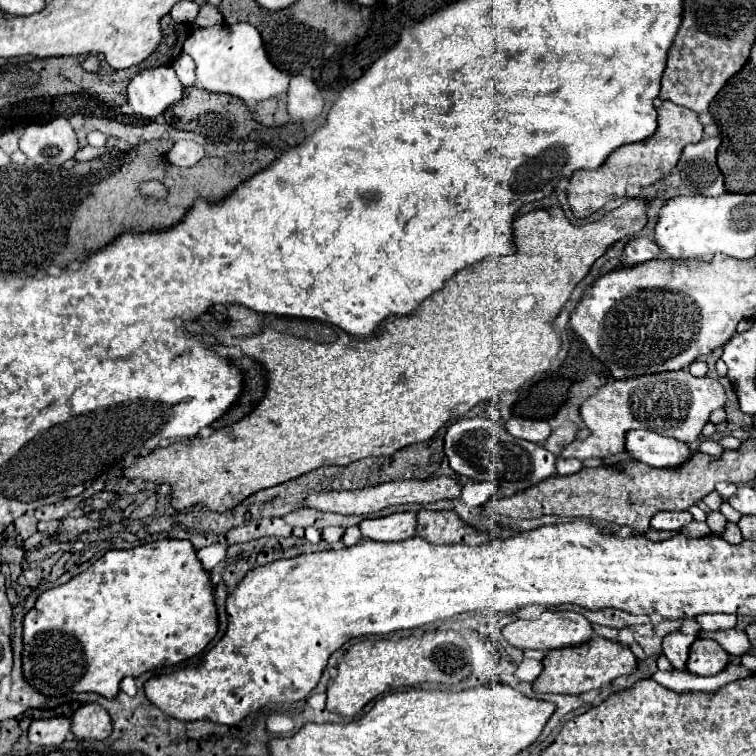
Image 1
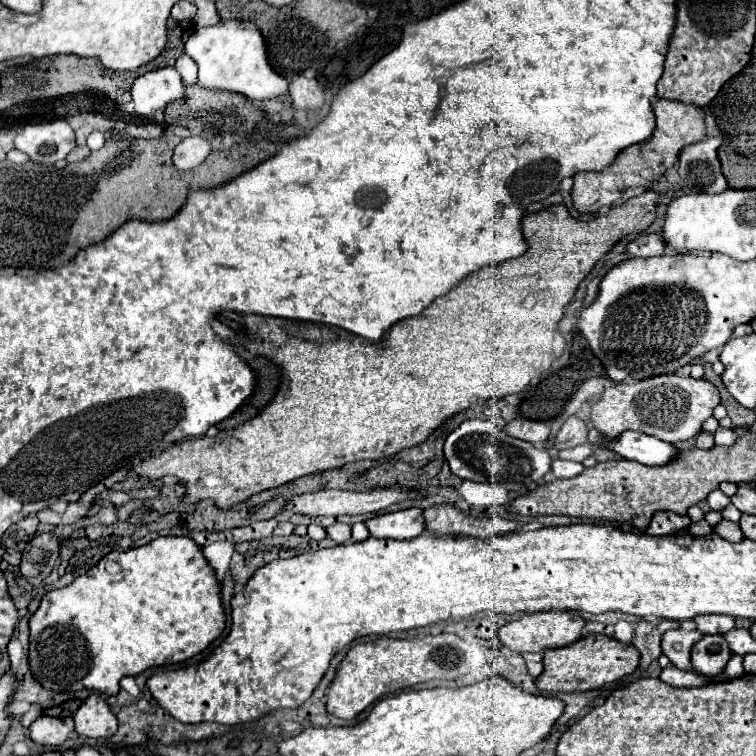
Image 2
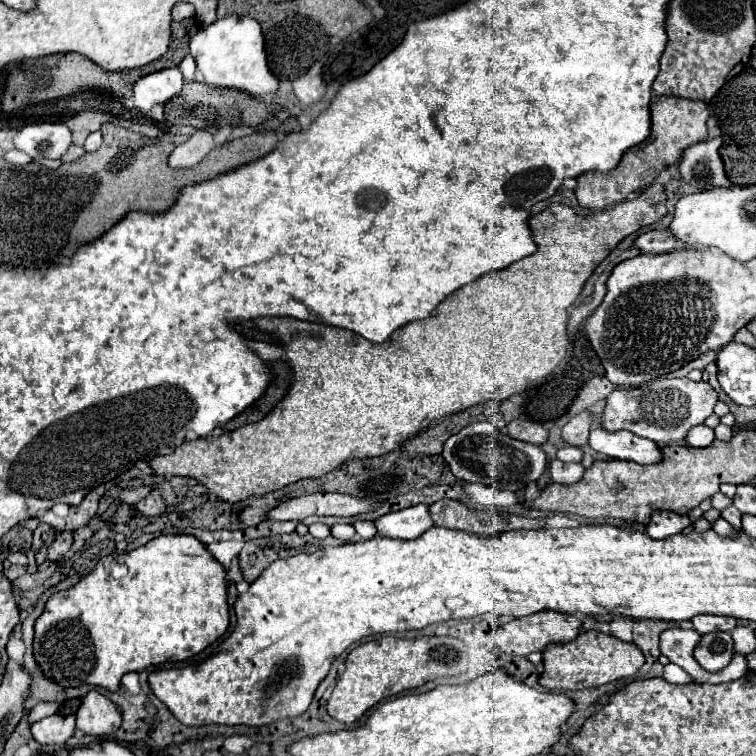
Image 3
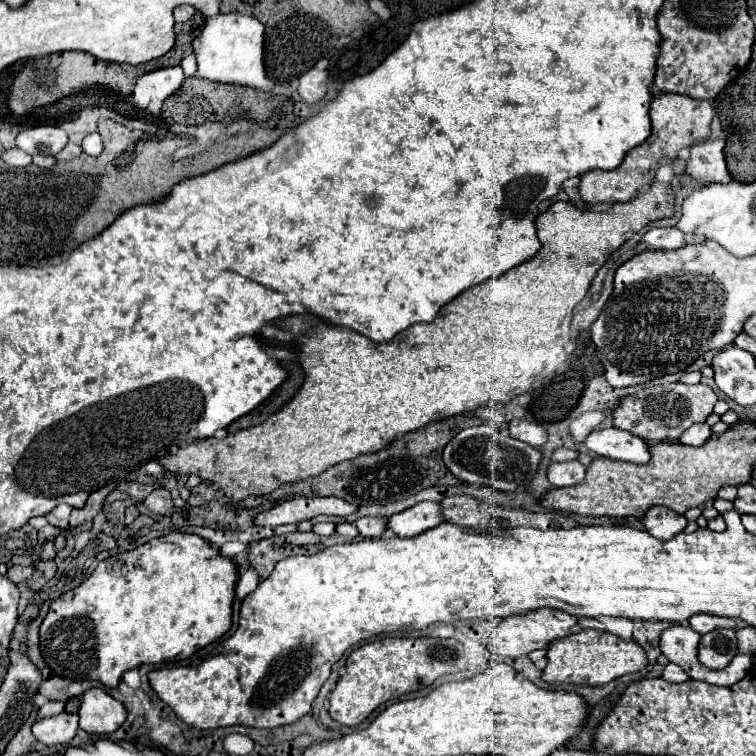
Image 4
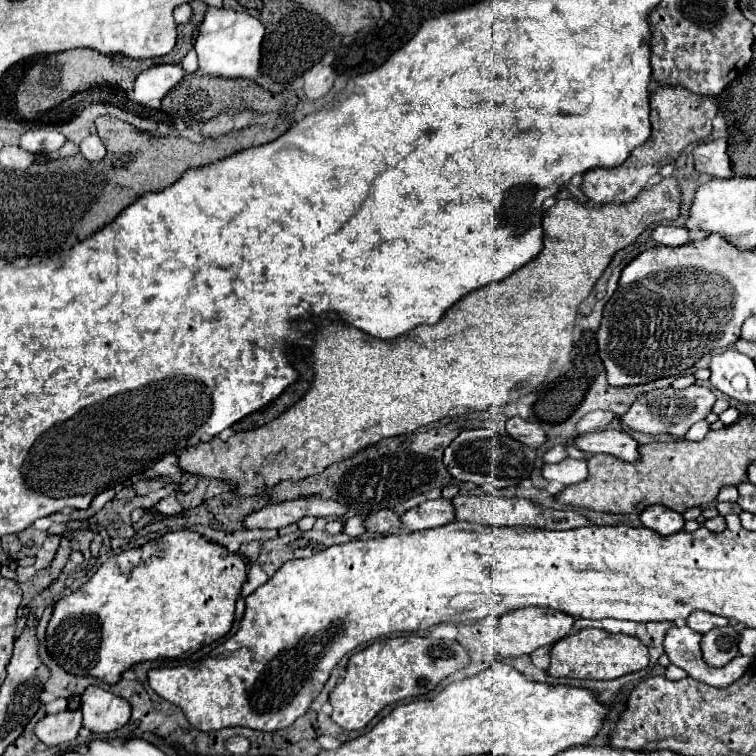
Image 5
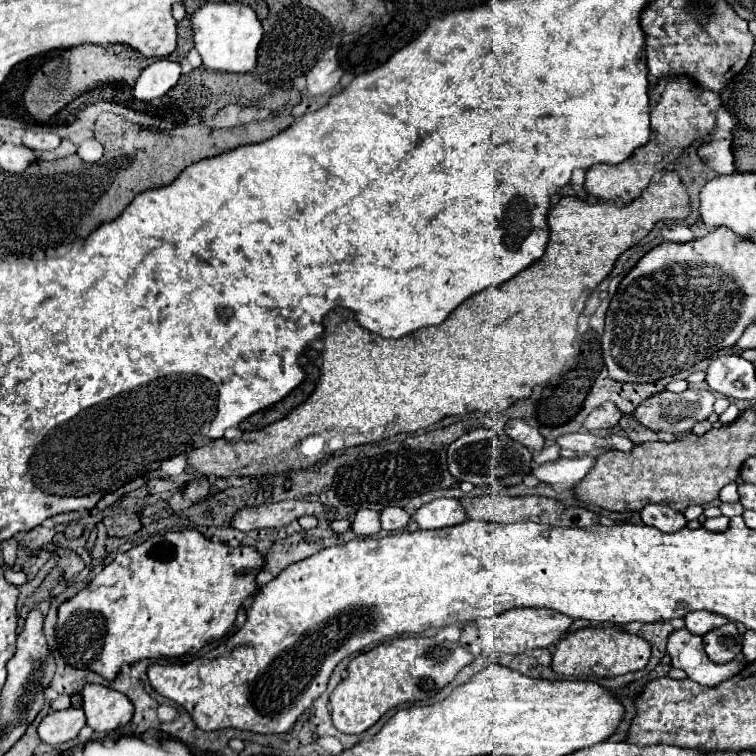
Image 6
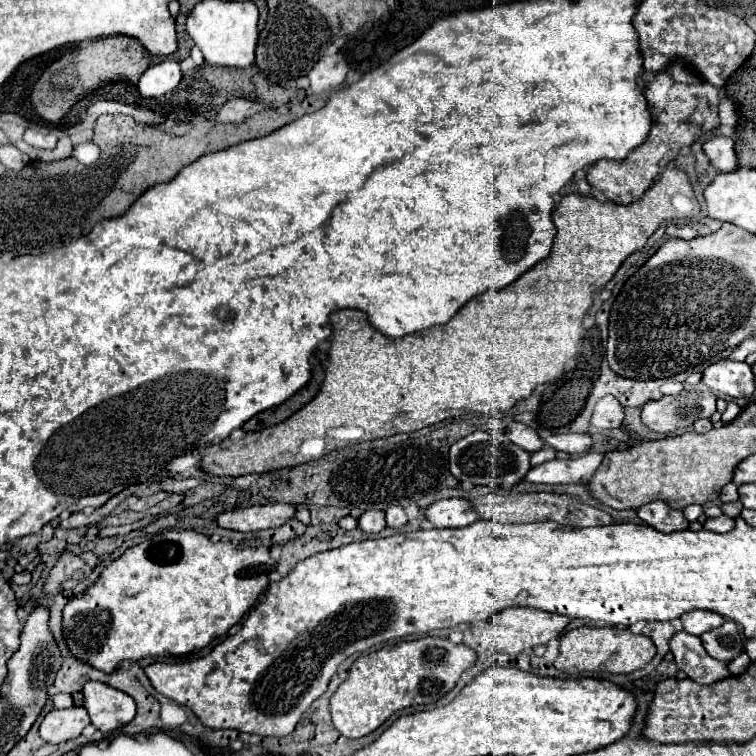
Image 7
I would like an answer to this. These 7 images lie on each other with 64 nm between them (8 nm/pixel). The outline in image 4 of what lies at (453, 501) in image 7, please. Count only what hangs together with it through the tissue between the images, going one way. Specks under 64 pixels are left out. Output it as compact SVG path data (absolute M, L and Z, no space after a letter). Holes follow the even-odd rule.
M420 502L404 512L398 512L390 516L388 528L398 536L416 536L432 526L438 526L444 522L444 516L440 516L440 502Z

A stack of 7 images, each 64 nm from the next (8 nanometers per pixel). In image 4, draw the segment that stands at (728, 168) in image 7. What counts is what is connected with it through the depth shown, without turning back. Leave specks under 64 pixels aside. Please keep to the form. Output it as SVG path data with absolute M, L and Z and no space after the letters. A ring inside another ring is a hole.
M706 140L690 148L686 172L700 182L730 182L732 176L724 158L724 140Z

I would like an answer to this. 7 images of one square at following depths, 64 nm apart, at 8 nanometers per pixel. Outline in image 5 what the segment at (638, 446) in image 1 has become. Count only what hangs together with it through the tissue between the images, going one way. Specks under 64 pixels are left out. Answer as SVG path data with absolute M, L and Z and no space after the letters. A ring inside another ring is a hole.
M602 430L602 432L588 432L584 436L576 436L570 444L586 454L614 454L622 460L636 462L638 456L638 442L620 430Z

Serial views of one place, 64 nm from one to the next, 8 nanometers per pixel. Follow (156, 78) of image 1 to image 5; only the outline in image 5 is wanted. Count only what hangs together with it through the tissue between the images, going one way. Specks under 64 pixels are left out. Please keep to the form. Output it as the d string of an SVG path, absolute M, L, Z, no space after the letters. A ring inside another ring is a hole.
M154 64L144 70L134 84L132 96L138 104L148 104L150 100L162 100L184 76L180 64Z

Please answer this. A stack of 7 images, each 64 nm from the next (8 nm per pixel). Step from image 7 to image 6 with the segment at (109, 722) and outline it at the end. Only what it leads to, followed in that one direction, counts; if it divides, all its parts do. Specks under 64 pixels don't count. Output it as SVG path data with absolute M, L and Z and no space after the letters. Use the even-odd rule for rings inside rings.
M102 684L84 686L82 708L86 712L86 722L94 728L94 732L112 732L126 726L134 716L132 702L122 692Z

